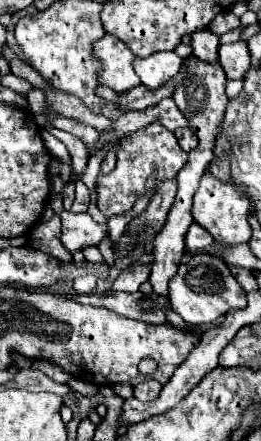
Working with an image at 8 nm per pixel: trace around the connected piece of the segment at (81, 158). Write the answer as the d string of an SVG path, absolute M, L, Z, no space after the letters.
M52 125L47 126L45 130L65 143L72 158L72 169L77 176L80 175L86 169L88 163L88 149L85 144L75 136L61 131Z

